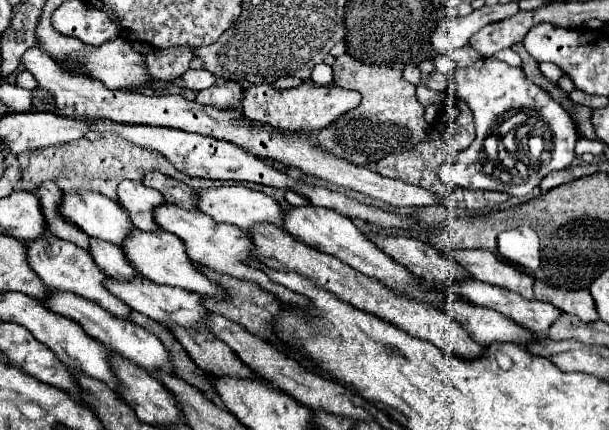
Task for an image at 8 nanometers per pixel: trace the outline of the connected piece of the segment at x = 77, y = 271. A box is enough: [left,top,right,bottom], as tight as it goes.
[27,234,133,318]

